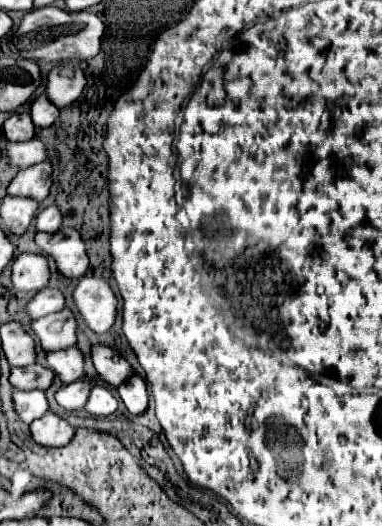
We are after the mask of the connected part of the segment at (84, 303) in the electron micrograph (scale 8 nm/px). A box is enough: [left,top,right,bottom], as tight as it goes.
[74,277,116,333]

